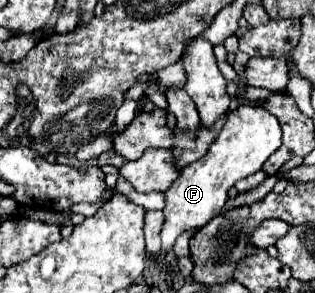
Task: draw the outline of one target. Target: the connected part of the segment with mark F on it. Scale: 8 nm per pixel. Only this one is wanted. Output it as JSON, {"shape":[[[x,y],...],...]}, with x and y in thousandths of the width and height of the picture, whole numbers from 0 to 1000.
{"shape":[[[752,362],[740,382],[721,389],[721,416],[708,430],[708,444],[695,451],[689,478],[670,491],[663,519],[632,539],[625,553],[575,573],[568,608],[549,621],[549,635],[524,655],[524,758],[517,758],[517,785],[511,785],[511,819],[517,819],[517,853],[543,853],[562,805],[581,799],[587,785],[613,785],[613,778],[638,778],[651,771],[676,737],[689,737],[702,724],[702,710],[721,689],[721,648],[765,608],[784,608],[797,594],[810,594],[816,580],[829,580],[829,567],[841,560],[841,546],[892,498],[892,437],[879,430],[879,403],[848,382],[841,369],[810,369],[810,362]]]}

